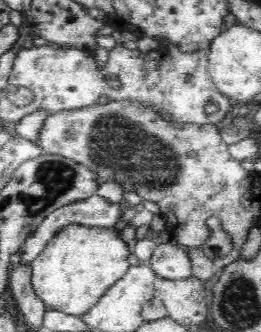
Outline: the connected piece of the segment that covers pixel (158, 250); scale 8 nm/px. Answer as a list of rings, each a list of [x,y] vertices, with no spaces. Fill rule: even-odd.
[[[169,242],[157,244],[147,263],[163,279],[185,279],[192,276],[188,255],[181,246]]]

